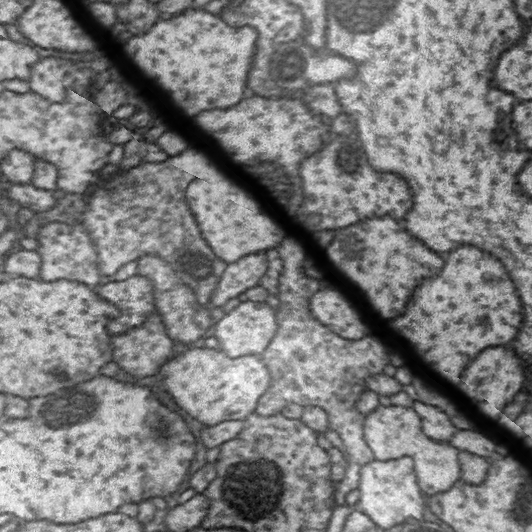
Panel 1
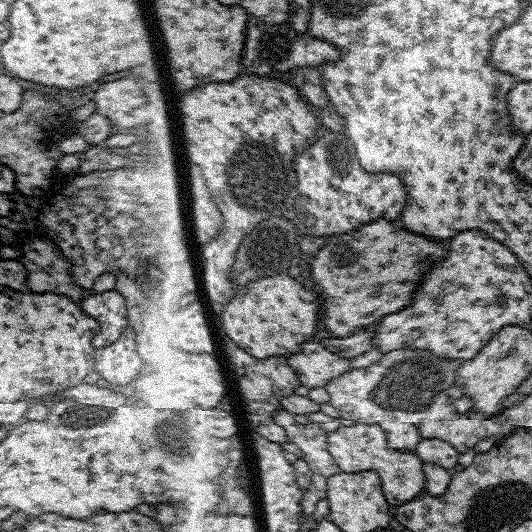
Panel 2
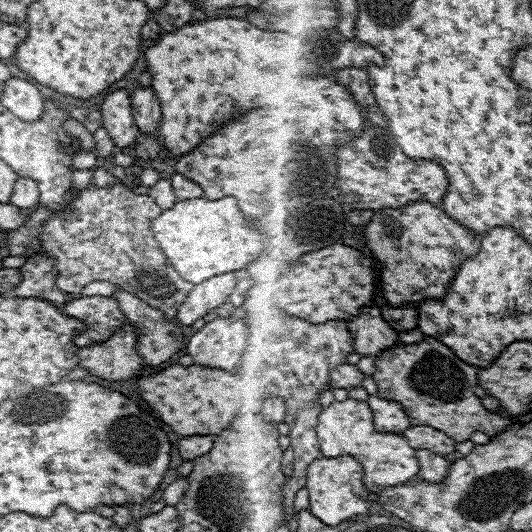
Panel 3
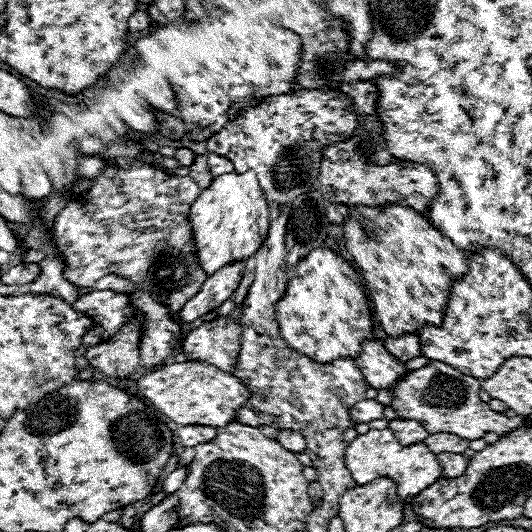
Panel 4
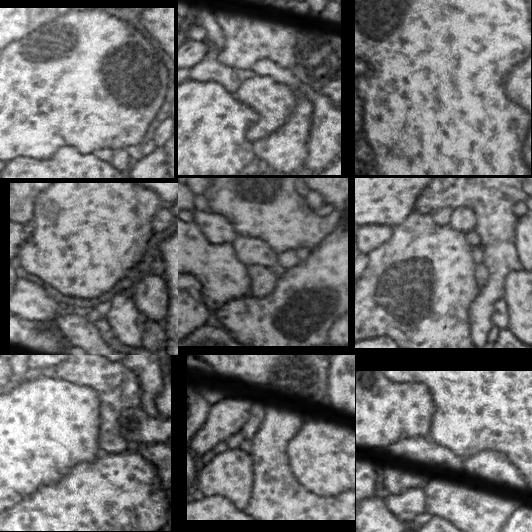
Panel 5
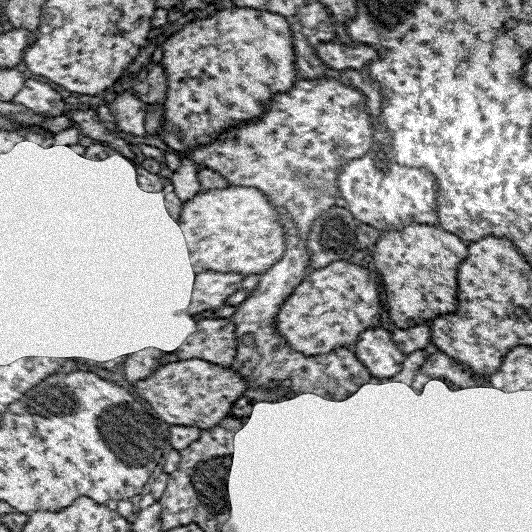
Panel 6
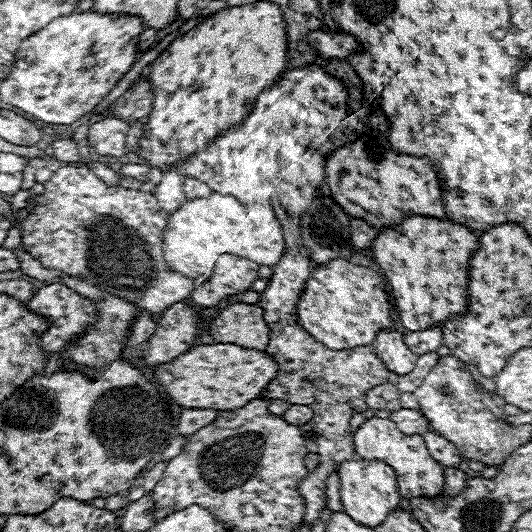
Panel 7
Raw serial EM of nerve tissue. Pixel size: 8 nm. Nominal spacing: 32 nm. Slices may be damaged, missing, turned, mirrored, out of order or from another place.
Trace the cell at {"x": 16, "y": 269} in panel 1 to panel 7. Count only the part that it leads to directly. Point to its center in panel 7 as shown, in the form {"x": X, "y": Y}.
{"x": 0, "y": 261}

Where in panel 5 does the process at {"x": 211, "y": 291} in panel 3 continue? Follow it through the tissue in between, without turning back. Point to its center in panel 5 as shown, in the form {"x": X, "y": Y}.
{"x": 224, "y": 419}

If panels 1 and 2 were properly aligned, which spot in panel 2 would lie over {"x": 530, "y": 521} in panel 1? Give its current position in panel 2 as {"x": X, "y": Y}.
{"x": 489, "y": 531}

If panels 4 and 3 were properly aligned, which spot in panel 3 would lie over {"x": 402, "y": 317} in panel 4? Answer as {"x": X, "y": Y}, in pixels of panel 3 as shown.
{"x": 406, "y": 290}

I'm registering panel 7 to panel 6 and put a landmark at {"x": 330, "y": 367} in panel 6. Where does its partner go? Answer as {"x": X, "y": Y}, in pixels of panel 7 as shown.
{"x": 354, "y": 361}

